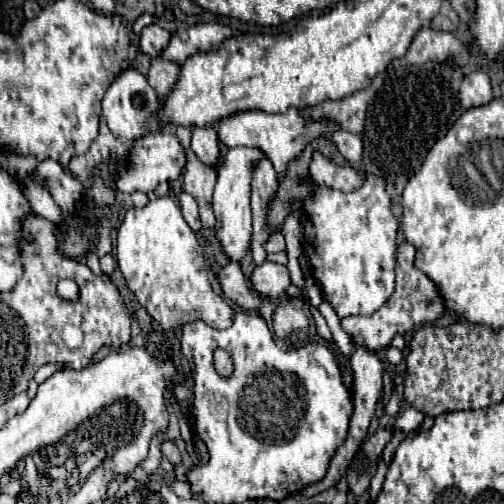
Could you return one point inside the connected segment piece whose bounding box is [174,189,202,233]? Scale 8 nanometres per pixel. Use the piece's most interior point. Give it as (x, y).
(189, 208)

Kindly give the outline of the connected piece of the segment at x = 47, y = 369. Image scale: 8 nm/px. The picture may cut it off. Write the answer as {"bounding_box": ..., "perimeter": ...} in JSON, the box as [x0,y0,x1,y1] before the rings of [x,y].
{"bounding_box":[34,364,64,385],"perimeter":[[[46,364],[42,365],[37,371],[36,375],[34,375],[34,380],[39,385],[42,384],[46,379],[51,377],[56,371],[60,371],[64,369],[63,367],[60,367],[58,365],[54,364]]]}

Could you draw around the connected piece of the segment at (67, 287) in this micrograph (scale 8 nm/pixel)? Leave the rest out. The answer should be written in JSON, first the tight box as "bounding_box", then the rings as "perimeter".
{"bounding_box":[56,279,80,301],"perimeter":[[[72,279],[60,281],[56,293],[58,293],[58,297],[64,299],[64,301],[76,301],[76,299],[80,297],[80,289],[78,289],[78,285],[76,285]]]}

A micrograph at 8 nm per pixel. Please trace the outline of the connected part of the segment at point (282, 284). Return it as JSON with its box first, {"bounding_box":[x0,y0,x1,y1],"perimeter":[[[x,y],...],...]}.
{"bounding_box":[250,261,290,299],"perimeter":[[[266,261],[264,265],[260,265],[252,271],[250,283],[258,295],[268,297],[268,299],[278,299],[290,285],[290,275],[284,265]]]}

